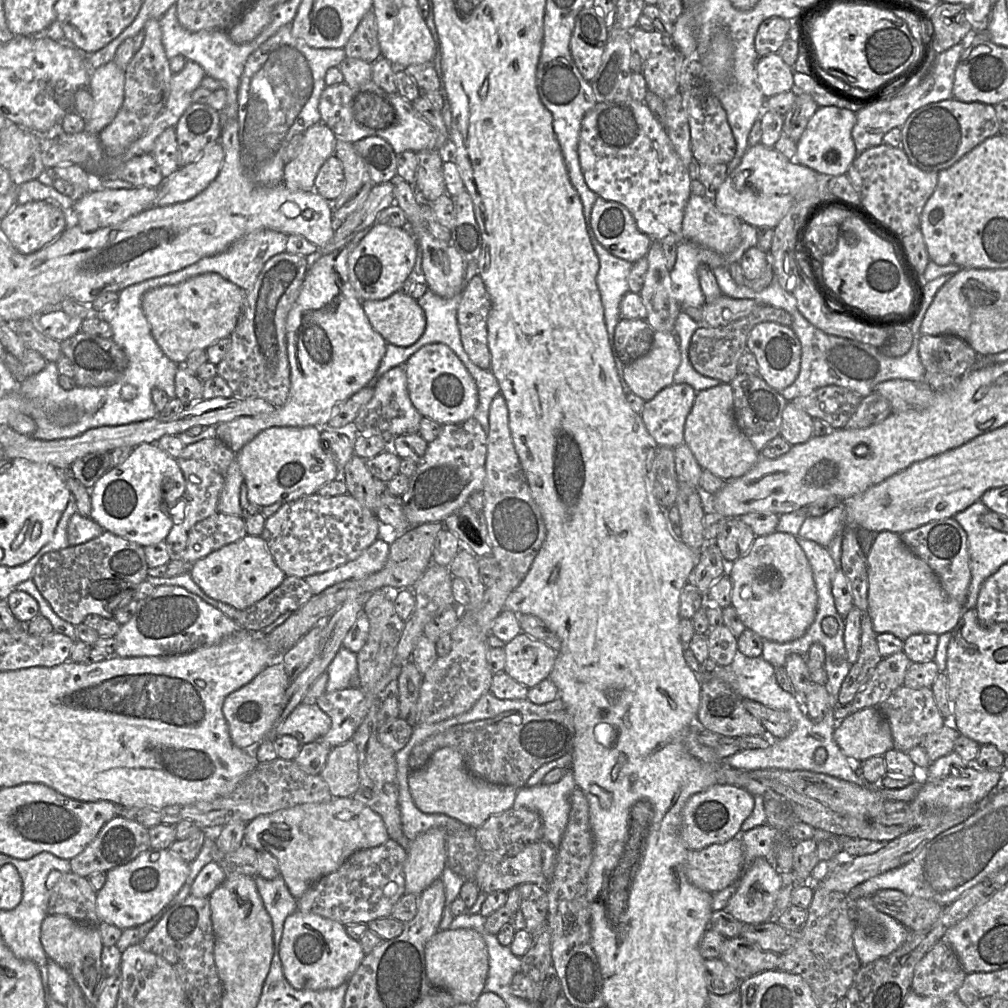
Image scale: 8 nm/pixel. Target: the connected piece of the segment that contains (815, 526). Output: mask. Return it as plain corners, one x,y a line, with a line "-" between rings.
845,503
819,517
807,517
798,536
828,547
833,538
845,530

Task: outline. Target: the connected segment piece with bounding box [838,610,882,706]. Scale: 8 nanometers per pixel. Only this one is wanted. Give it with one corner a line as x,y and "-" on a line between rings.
862,611
860,617
860,653
857,661
851,665
838,695
839,706
848,705
856,693
870,680
875,668
882,660
877,647
877,633
872,628
869,611

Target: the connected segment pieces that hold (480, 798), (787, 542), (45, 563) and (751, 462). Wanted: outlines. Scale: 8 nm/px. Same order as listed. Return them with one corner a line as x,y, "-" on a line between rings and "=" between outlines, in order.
444,747
435,751
423,768
414,771
409,769
408,784
412,799
421,812
444,814
458,820
474,831
482,826
489,817
512,808
518,791
514,786
493,784
472,775
467,770
460,753
451,747
=
778,532
756,536
749,551
728,565
727,574
732,581
731,606
747,629
765,640
786,643
803,636
813,622
817,609
817,590
808,559
796,537
=
104,531
100,536
83,544
46,553
36,564
32,578
52,610
61,619
76,626
83,623
89,614
114,618
116,612
134,598
136,589
148,576
148,569
144,547
=
729,383
697,392
684,426
684,443
700,467
723,480
745,475
760,460
760,453
738,427
734,417
733,390

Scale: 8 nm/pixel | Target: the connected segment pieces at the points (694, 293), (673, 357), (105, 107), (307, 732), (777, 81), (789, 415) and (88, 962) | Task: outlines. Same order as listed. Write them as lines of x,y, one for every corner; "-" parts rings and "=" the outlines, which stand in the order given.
743,221
741,224
741,242
738,247
729,254
717,253
714,250
688,241
679,243
676,248
677,257
675,266
669,272
674,298
680,306
702,308
706,302
698,276
700,265
708,265
712,270
717,267
729,267
732,263
740,262
745,251
751,247
757,246
757,243
757,228
=
656,331
648,353
624,365
624,379
631,391
646,402
673,384
680,361
674,333
=
114,60
92,70
88,90
94,107
84,132
99,134
113,121
124,101
124,80
125,71
=
300,703
285,719
277,736
290,735
305,745
322,737
331,727
331,718
315,704
=
778,53
760,57
757,61
758,83
765,98
794,89
793,67
788,66
=
789,402
782,413
779,435
791,445
803,444
813,437
813,418
=
48,914
41,925
40,940
47,957
70,974
85,1000
94,1006
107,977
101,963
104,945
98,926
79,923
66,915

